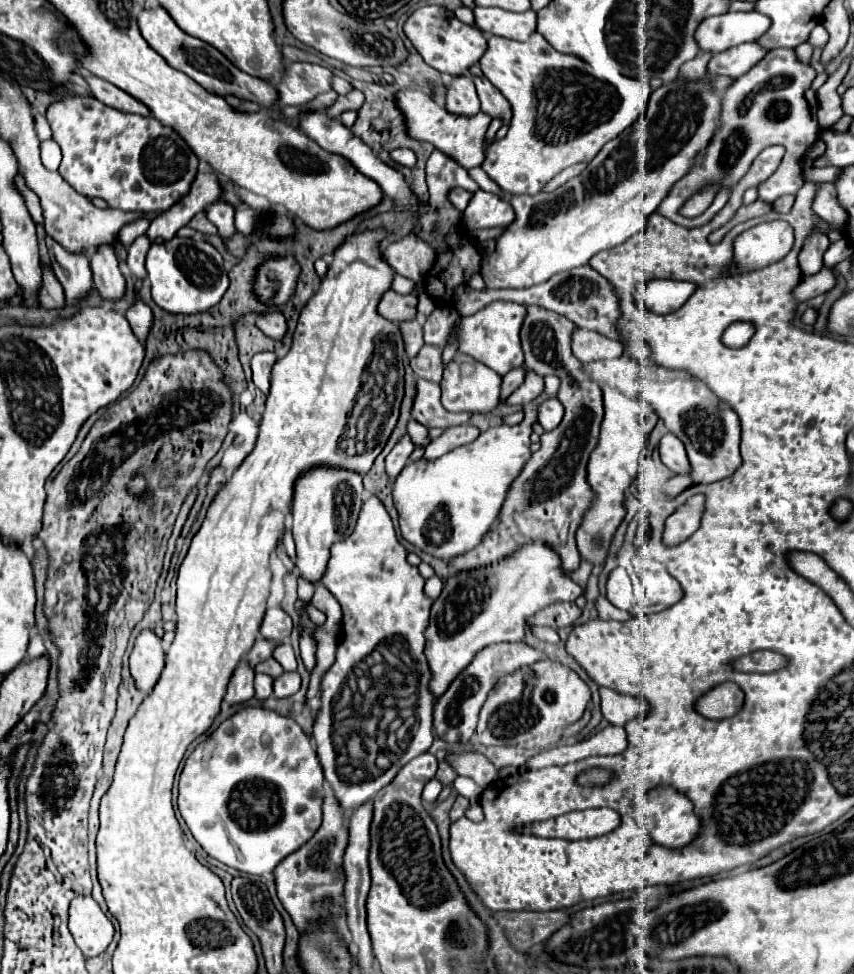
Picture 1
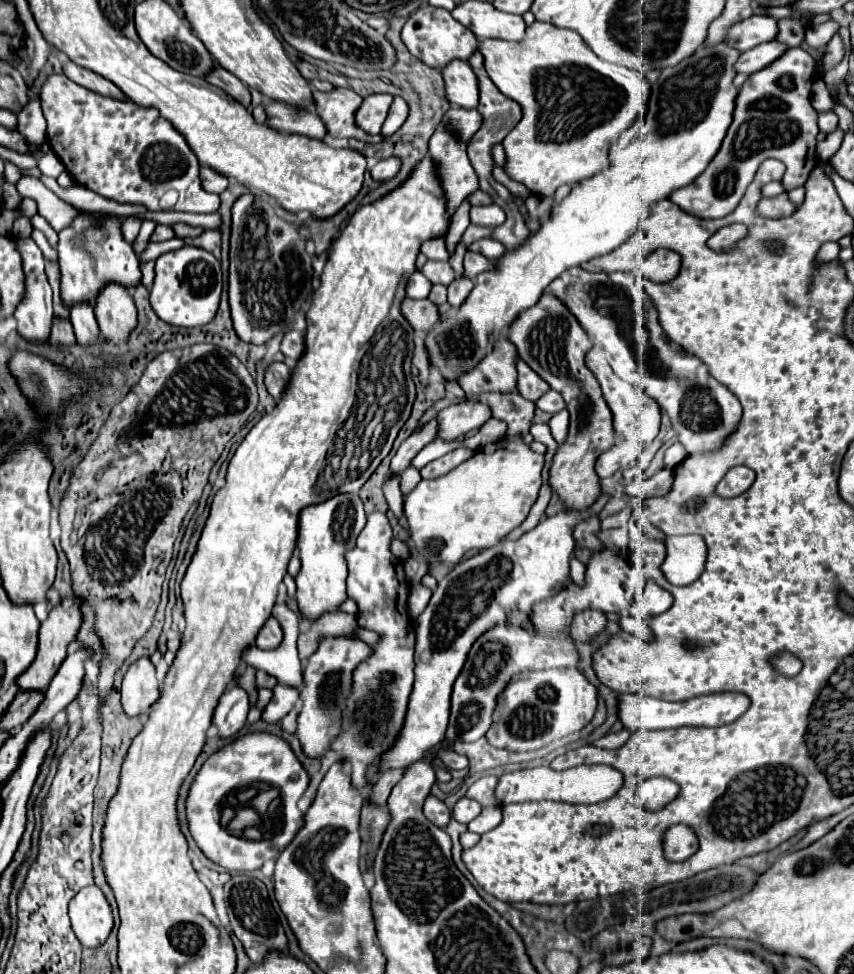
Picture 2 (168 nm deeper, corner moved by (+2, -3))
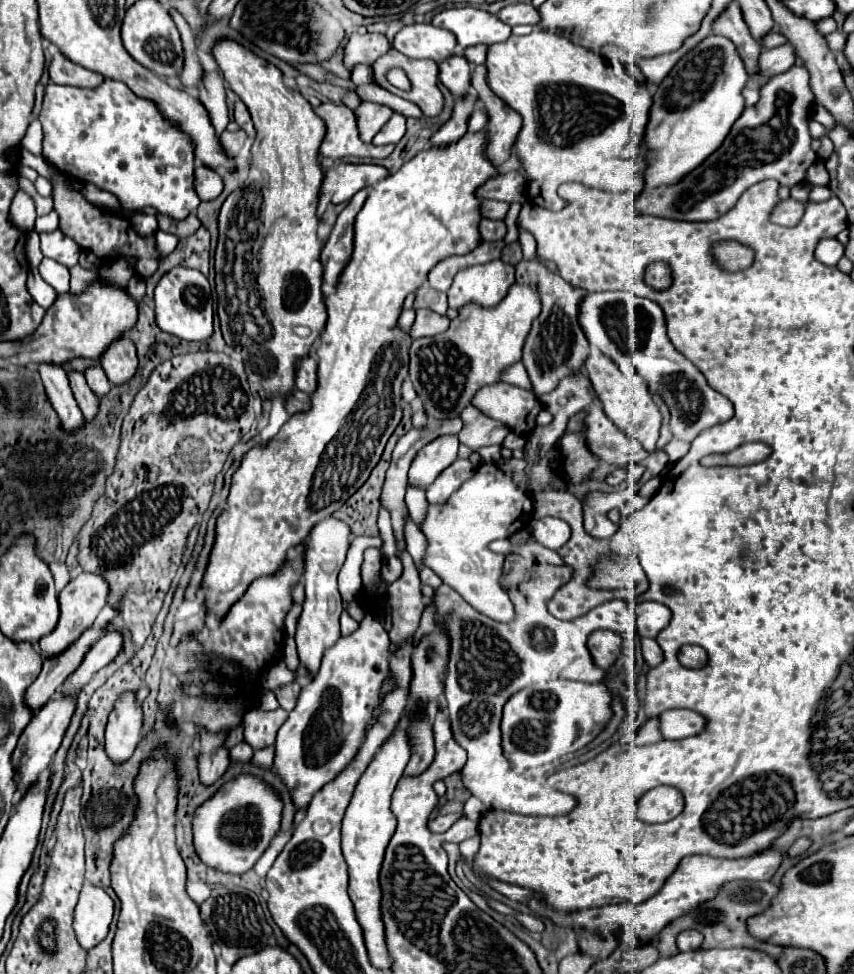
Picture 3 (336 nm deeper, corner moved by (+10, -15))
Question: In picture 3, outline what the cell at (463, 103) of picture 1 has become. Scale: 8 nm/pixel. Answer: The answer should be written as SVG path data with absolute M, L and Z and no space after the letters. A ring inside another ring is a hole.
M451 55L439 65L439 79L445 87L451 89L455 97L463 97L465 91L469 91L469 79L471 79L471 67L465 55Z

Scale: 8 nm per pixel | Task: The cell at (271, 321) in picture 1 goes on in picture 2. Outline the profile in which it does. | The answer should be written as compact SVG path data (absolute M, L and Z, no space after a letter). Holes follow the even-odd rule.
M287 333L287 339L281 341L281 353L285 357L291 357L291 359L299 359L301 353L303 353L303 333Z

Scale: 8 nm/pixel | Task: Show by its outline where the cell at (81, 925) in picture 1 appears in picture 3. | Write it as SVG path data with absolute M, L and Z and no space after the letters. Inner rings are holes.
M85 881L73 919L79 943L85 949L91 949L97 943L101 943L107 937L111 919L113 919L113 899L101 887L95 887L89 881Z

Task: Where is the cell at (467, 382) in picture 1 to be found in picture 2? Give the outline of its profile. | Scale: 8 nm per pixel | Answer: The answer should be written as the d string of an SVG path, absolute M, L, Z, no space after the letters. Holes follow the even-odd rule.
M465 399L461 403L449 405L441 409L441 415L437 415L439 427L441 427L441 439L455 441L457 437L463 437L467 431L481 427L489 415L489 407L483 403L473 403L473 399Z

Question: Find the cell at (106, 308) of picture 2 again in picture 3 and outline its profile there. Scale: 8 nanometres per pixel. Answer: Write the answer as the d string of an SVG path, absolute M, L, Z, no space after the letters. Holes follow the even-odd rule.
M119 339L115 341L101 357L101 365L103 371L109 379L111 385L121 385L127 383L135 371L137 371L137 355L135 355L135 345L131 343L131 339Z

